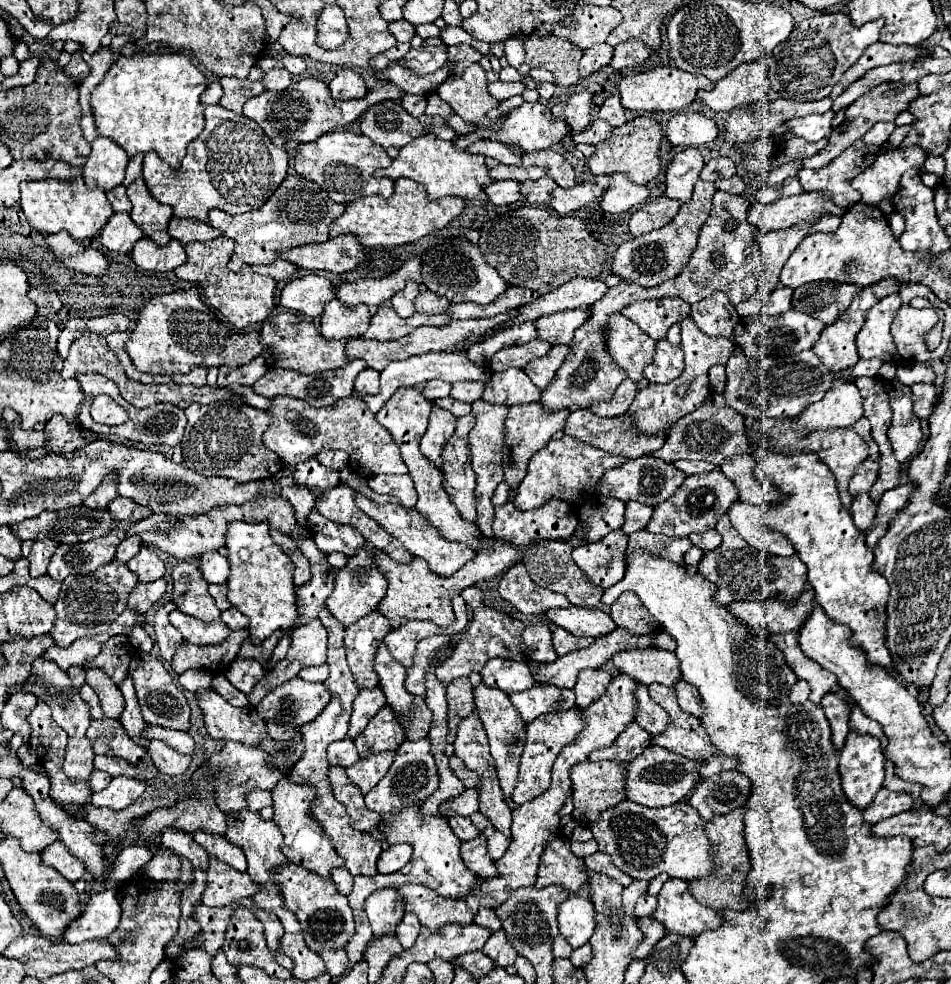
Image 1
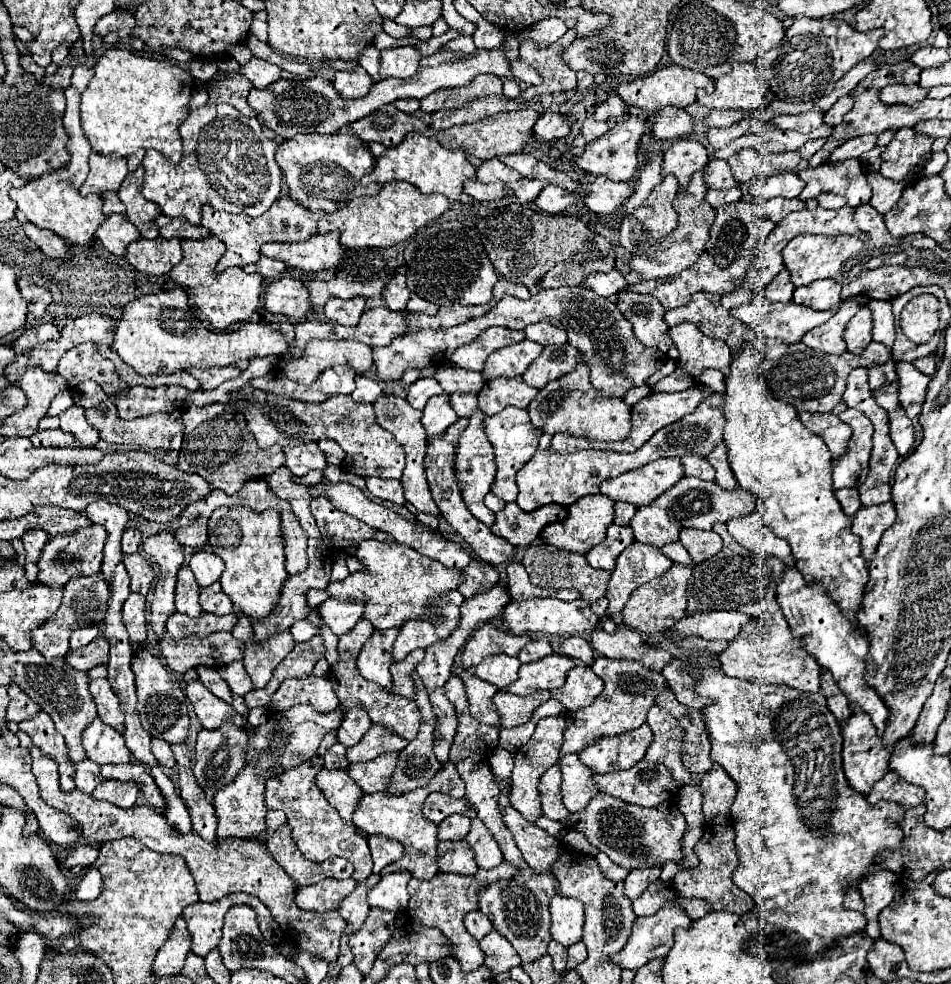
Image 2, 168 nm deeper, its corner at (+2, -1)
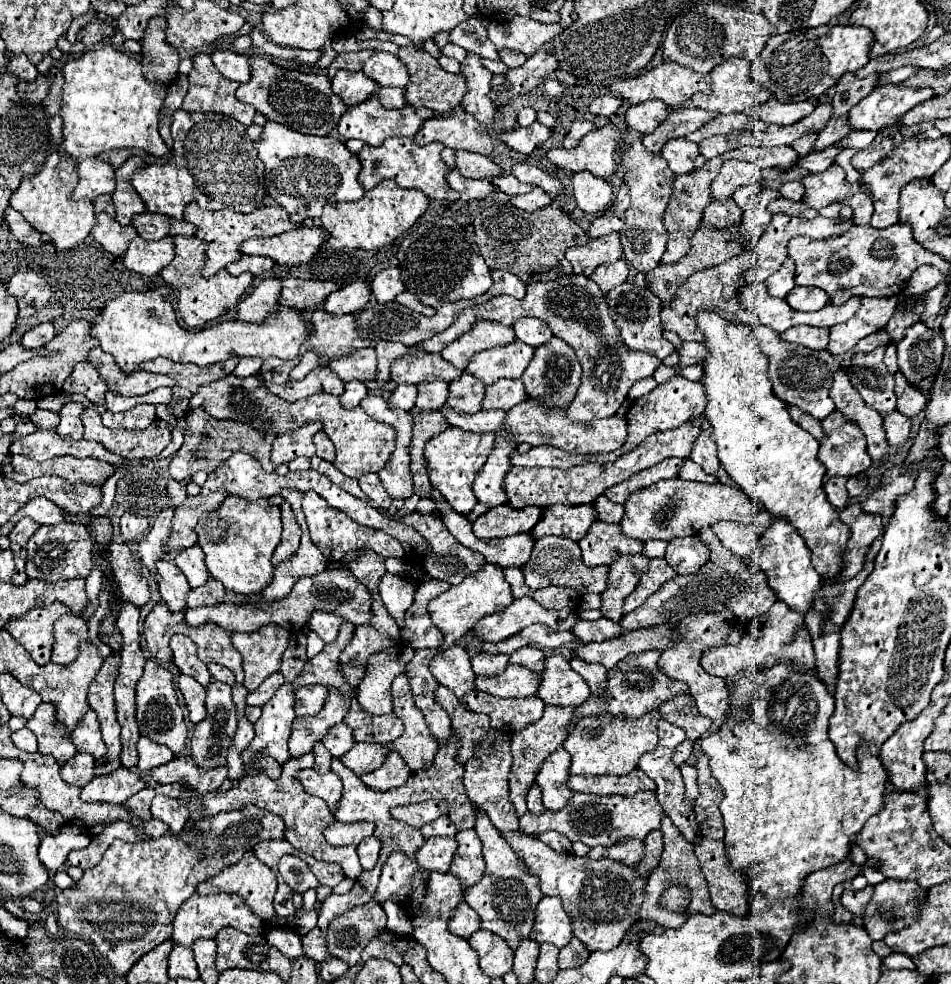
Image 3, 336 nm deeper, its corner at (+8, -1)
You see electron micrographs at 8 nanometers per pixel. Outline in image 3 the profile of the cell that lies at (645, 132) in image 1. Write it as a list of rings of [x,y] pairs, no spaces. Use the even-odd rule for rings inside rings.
[[[614,123],[588,133],[576,149],[550,149],[548,159],[570,173],[590,171],[596,177],[608,179],[616,171],[616,157],[622,139],[622,129]]]

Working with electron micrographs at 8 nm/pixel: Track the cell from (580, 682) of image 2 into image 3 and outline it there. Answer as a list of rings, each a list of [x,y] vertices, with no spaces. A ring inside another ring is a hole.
[[[562,655],[546,659],[544,681],[538,689],[538,697],[546,705],[558,707],[580,707],[590,697],[590,687],[572,671],[570,663]]]

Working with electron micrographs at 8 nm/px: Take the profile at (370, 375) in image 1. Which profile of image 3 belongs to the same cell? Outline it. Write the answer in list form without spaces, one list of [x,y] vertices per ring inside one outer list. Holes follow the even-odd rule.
[[[350,381],[350,383],[346,385],[344,395],[340,395],[340,403],[342,403],[344,409],[352,409],[352,407],[356,407],[366,395],[368,395],[368,389],[366,389],[366,385],[364,385],[362,381]]]

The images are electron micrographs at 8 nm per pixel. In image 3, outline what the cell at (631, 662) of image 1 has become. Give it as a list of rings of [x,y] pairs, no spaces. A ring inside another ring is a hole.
[[[600,617],[596,621],[580,621],[572,633],[582,643],[602,643],[608,639],[616,639],[622,635],[622,627],[616,621],[610,621],[606,617]]]

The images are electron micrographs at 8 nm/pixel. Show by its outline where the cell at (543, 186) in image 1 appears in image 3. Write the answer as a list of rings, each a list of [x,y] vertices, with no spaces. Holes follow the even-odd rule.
[[[514,175],[494,177],[494,179],[492,179],[492,183],[494,183],[500,191],[504,191],[506,195],[510,195],[510,197],[514,197],[514,195],[522,195],[522,193],[528,193],[528,191],[532,191],[532,189],[534,189],[532,185],[524,185],[524,183],[520,183]]]

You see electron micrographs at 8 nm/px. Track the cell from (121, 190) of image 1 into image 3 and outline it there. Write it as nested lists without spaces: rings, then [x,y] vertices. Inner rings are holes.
[[[100,195],[94,199],[94,211],[96,213],[108,213],[110,217],[114,217],[114,203],[110,195]]]

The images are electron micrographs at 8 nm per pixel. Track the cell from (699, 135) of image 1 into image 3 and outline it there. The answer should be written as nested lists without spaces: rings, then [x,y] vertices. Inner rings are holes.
[[[648,101],[634,105],[626,111],[626,123],[642,135],[650,135],[668,117],[668,105],[660,101]]]

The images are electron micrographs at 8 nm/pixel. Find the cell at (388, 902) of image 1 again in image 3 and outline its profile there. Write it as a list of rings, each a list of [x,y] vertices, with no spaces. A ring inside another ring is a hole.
[[[392,853],[382,867],[374,901],[384,903],[390,899],[394,903],[404,903],[412,893],[412,877],[418,869],[420,867],[414,859],[408,859],[404,853]]]

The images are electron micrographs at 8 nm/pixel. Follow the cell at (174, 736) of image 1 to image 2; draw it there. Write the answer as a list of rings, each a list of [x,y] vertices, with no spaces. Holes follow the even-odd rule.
[[[180,743],[172,747],[176,753],[178,764],[178,787],[180,787],[180,797],[184,799],[190,819],[192,819],[192,829],[206,841],[214,843],[216,841],[216,811],[208,803],[204,791],[198,787],[191,768],[190,749]]]

